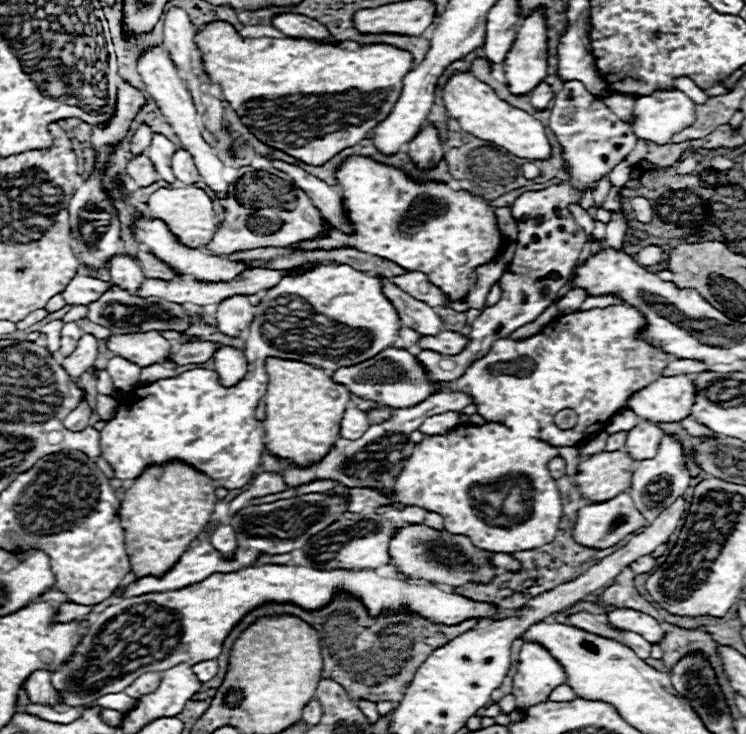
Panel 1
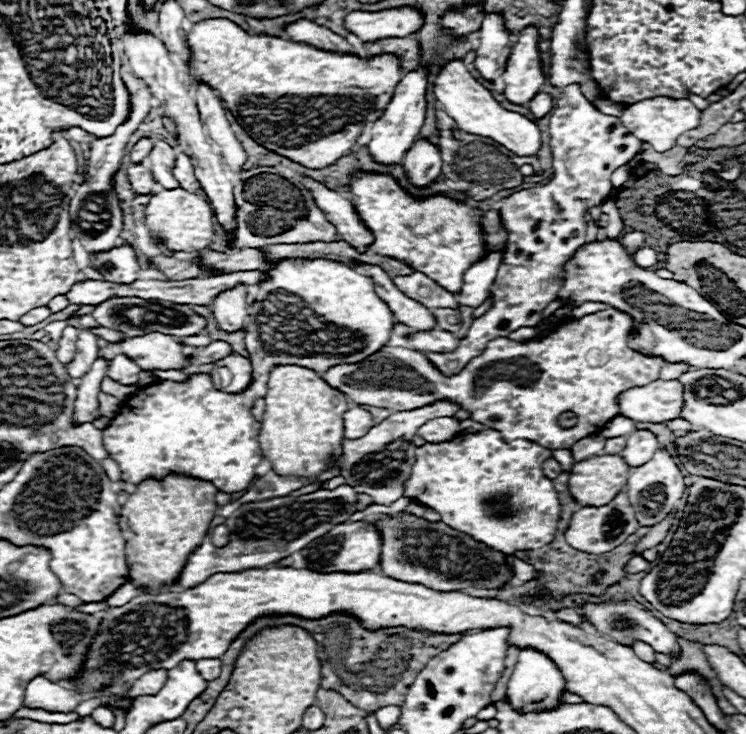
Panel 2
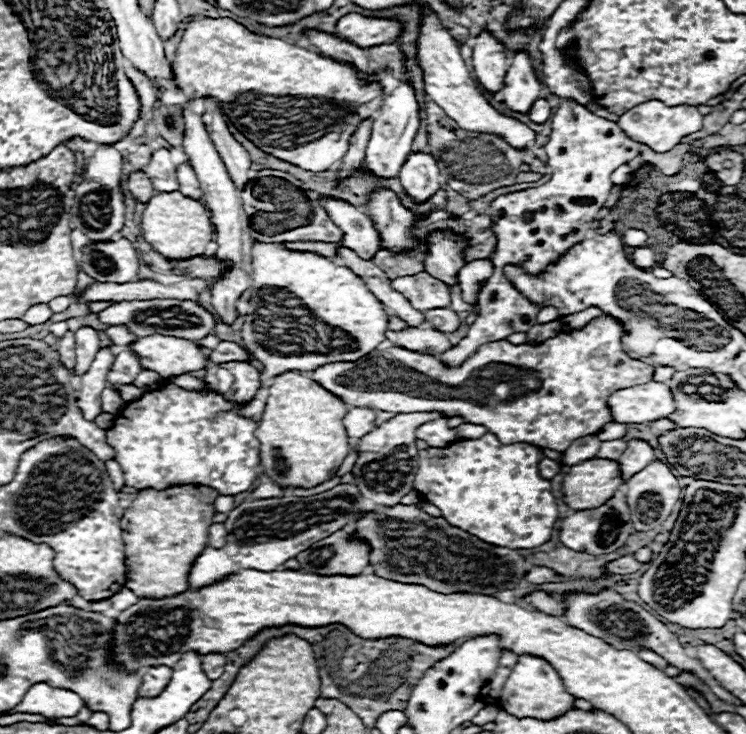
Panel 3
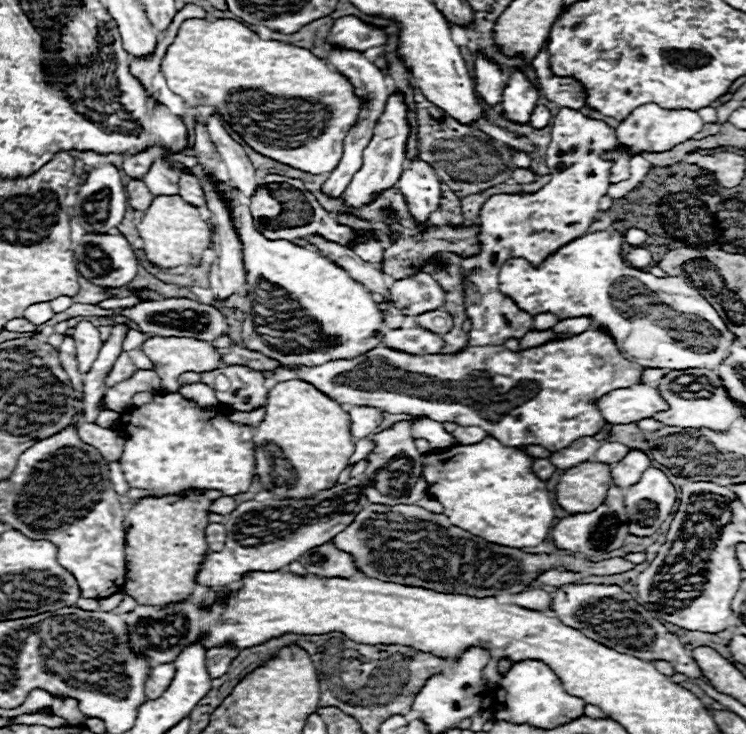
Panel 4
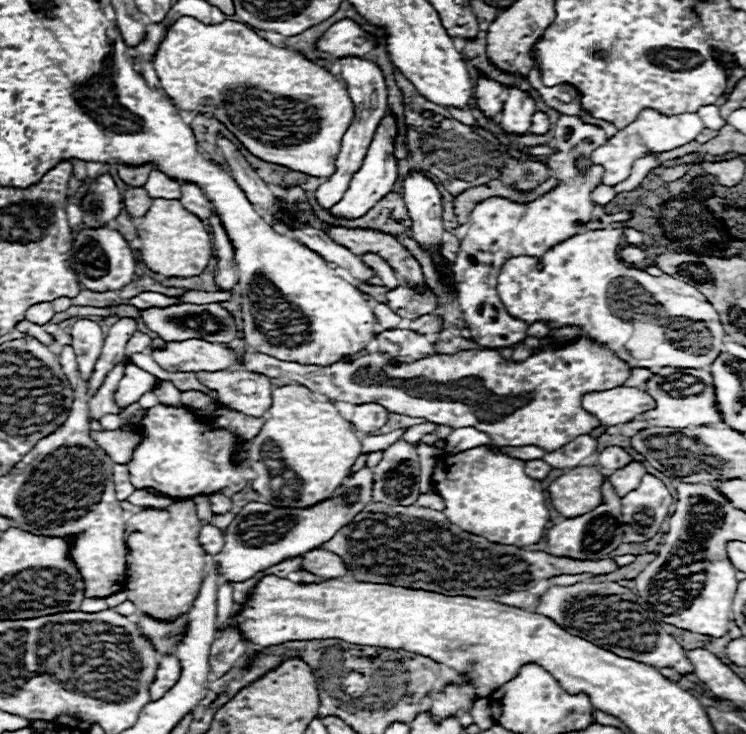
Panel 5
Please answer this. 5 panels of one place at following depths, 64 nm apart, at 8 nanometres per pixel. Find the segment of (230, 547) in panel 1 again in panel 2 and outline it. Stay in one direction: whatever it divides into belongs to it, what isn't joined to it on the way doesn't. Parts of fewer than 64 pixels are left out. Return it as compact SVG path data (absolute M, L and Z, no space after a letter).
M220 524L220 526L216 526L216 528L212 530L212 534L210 534L210 542L212 542L214 546L222 548L222 546L228 544L228 536L230 536L228 528L226 528L224 524Z

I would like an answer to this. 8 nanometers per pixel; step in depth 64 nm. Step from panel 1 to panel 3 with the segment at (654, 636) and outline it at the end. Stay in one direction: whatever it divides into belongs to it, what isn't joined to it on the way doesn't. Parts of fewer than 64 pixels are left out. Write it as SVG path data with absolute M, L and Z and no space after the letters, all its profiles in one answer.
M600 590L596 594L592 594L592 592L564 592L562 602L566 606L566 612L562 616L562 620L566 620L566 624L574 624L574 628L582 628L584 632L590 632L592 636L606 640L614 648L626 648L636 654L642 648L648 648L648 650L656 652L658 656L662 656L664 660L668 660L678 670L688 670L688 672L696 674L700 680L704 680L706 684L712 684L710 674L702 668L702 664L696 658L686 654L686 650L678 642L676 634L672 634L648 610L644 610L642 606L638 606L632 600L624 600L618 592L614 592L614 590Z

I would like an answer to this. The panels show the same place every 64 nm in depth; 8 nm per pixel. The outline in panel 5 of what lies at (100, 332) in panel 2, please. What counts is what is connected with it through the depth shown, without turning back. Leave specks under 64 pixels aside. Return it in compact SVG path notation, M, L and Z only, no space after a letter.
M136 332L136 334L130 338L126 350L128 350L128 354L144 352L150 344L152 344L152 336L148 336L148 334L144 334L144 332Z

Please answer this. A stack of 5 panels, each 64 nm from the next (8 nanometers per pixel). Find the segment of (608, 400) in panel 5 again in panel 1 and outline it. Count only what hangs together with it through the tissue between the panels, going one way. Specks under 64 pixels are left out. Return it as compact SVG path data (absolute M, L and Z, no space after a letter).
M690 376L660 378L634 392L626 402L626 410L632 410L642 420L678 422L690 414L694 396L696 388Z

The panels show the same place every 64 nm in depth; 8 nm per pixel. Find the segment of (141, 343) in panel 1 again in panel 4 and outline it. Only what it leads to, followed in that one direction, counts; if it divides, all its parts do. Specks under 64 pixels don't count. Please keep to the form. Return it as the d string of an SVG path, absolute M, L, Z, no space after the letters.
M148 338L142 346L142 352L152 360L156 372L162 376L160 392L178 392L178 376L184 372L208 372L210 368L222 368L222 354L208 342L192 338Z

